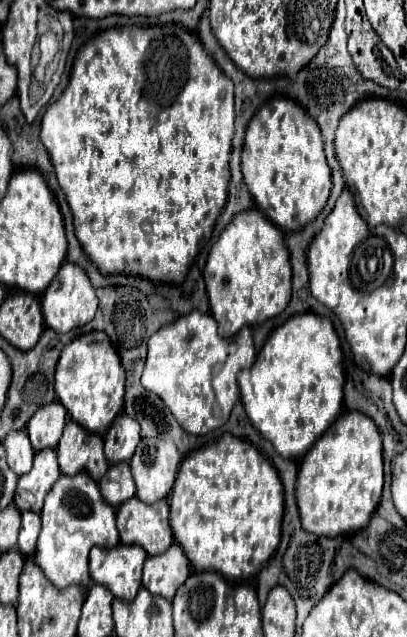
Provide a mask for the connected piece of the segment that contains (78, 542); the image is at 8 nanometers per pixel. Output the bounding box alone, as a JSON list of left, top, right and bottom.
[33,476,119,590]

